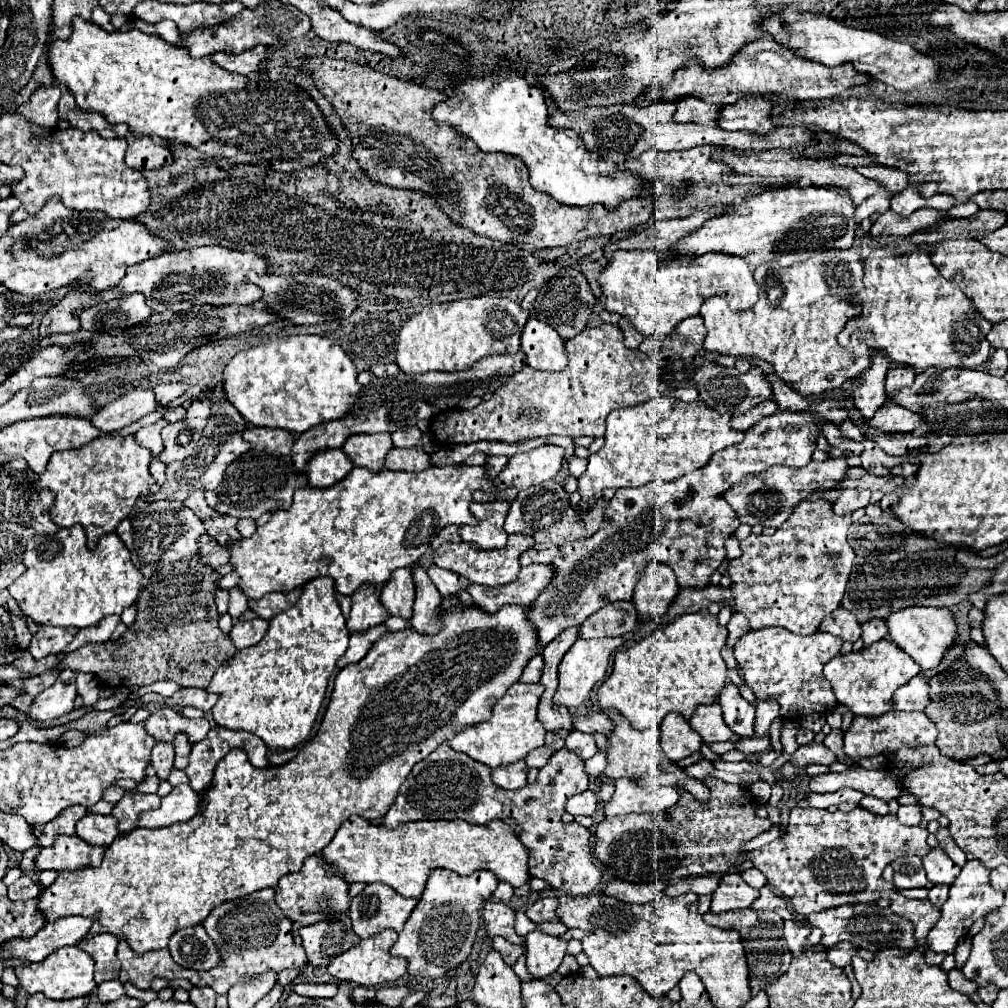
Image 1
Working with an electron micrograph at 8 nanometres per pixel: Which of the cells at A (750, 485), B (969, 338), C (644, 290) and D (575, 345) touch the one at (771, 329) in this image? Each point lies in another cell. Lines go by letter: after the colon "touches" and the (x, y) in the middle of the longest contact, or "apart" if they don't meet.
A: apart
B: touches (859, 291)
C: touches (758, 289)
D: touches (704, 327)

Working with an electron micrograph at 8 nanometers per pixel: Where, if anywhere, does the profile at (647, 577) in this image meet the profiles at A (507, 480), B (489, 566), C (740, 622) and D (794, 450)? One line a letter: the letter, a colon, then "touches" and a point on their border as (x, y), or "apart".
A: apart
B: apart
C: apart
D: touches (656, 561)

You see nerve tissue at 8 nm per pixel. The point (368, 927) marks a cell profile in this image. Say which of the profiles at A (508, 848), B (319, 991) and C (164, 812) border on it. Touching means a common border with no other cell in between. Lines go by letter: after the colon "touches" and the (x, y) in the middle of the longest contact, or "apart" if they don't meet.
A: touches (392, 889)
B: apart
C: apart

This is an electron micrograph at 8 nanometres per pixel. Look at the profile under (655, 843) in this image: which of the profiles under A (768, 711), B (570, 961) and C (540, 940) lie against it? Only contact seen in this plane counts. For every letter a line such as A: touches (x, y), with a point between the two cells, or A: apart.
A: apart
B: apart
C: apart

